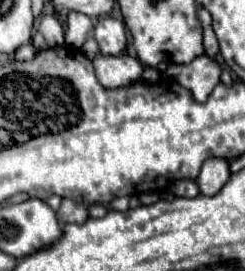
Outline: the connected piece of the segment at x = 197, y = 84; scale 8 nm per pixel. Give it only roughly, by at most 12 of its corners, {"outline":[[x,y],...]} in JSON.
{"outline":[[201,55],[169,65],[167,75],[205,103],[219,83],[221,67]]}

